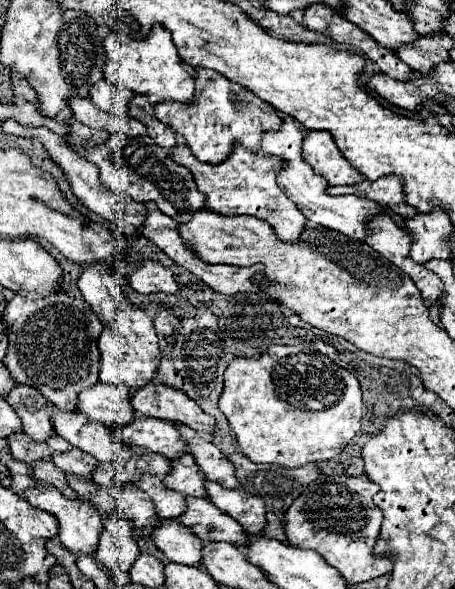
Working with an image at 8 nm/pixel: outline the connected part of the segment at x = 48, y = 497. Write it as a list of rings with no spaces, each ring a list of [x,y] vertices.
[[[39,486],[39,488],[31,488],[23,492],[23,498],[35,506],[41,508],[49,514],[53,514],[59,520],[59,542],[61,546],[67,546],[67,550],[71,554],[93,554],[99,546],[99,534],[103,530],[103,522],[101,516],[97,514],[97,510],[83,500],[67,500],[55,486]]]

